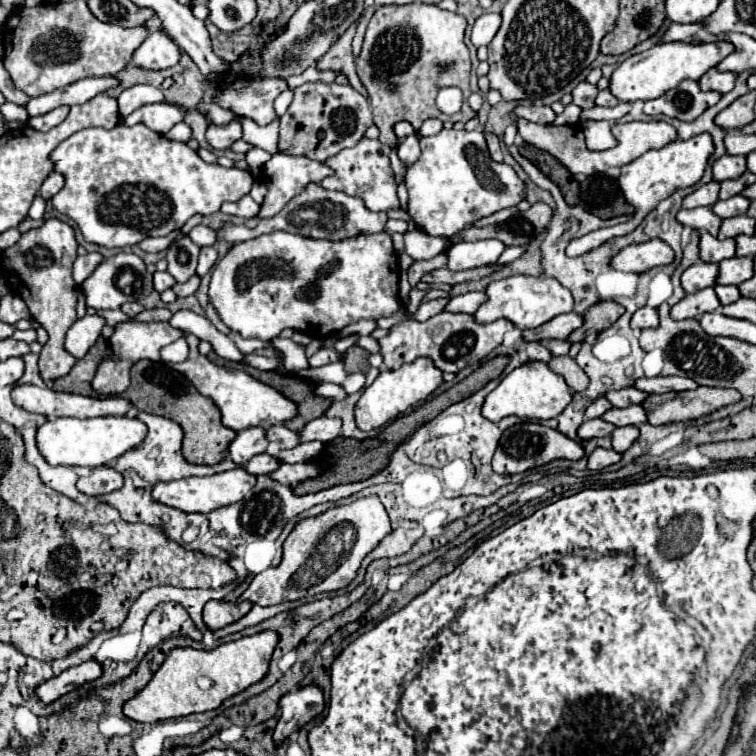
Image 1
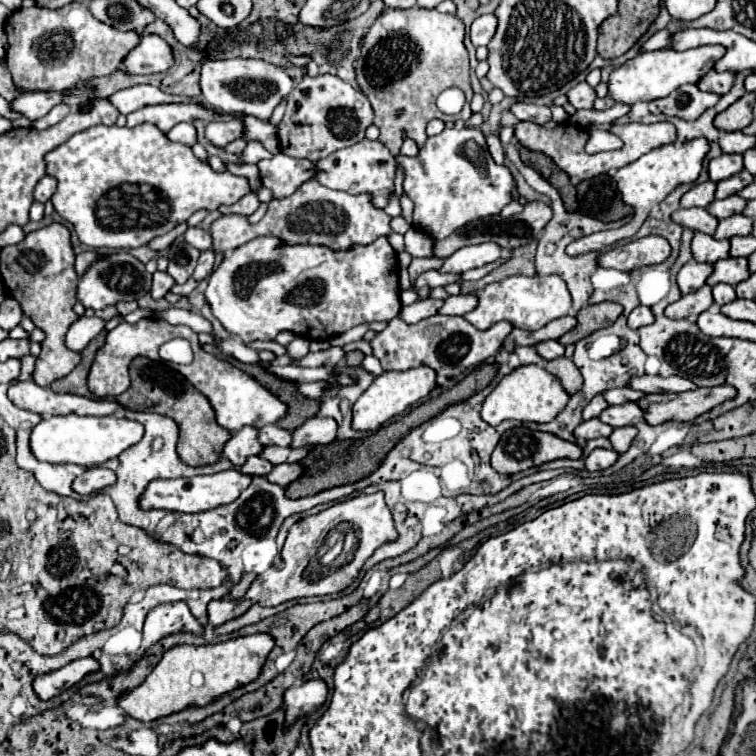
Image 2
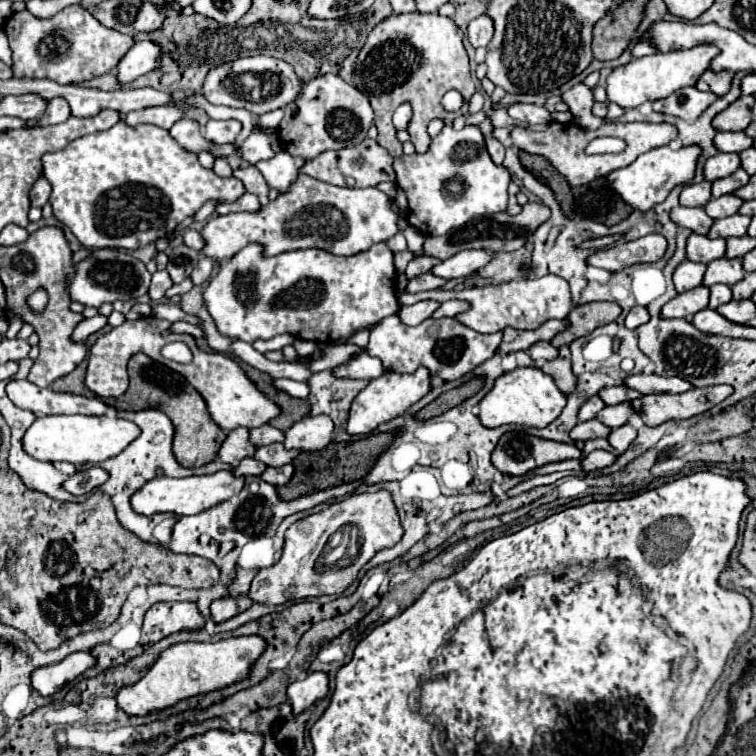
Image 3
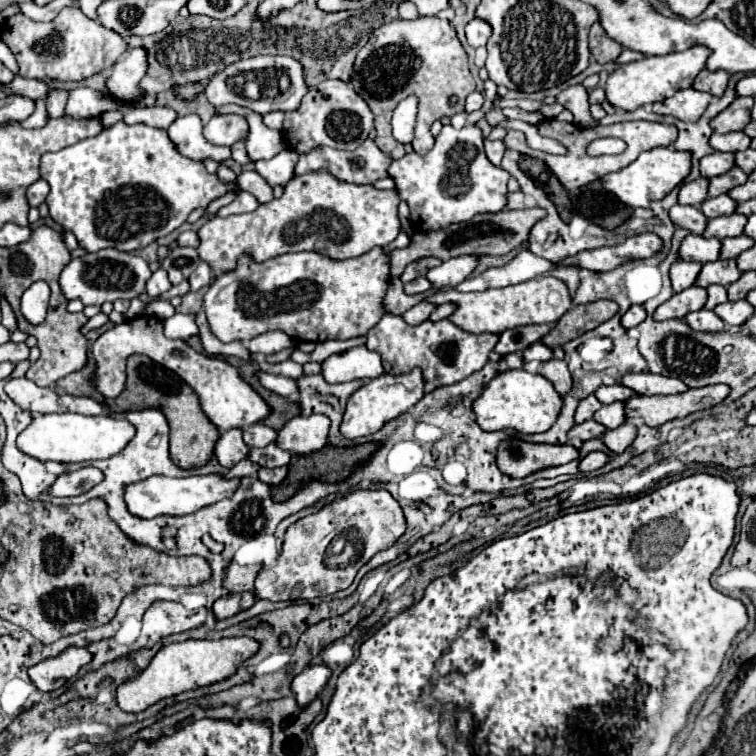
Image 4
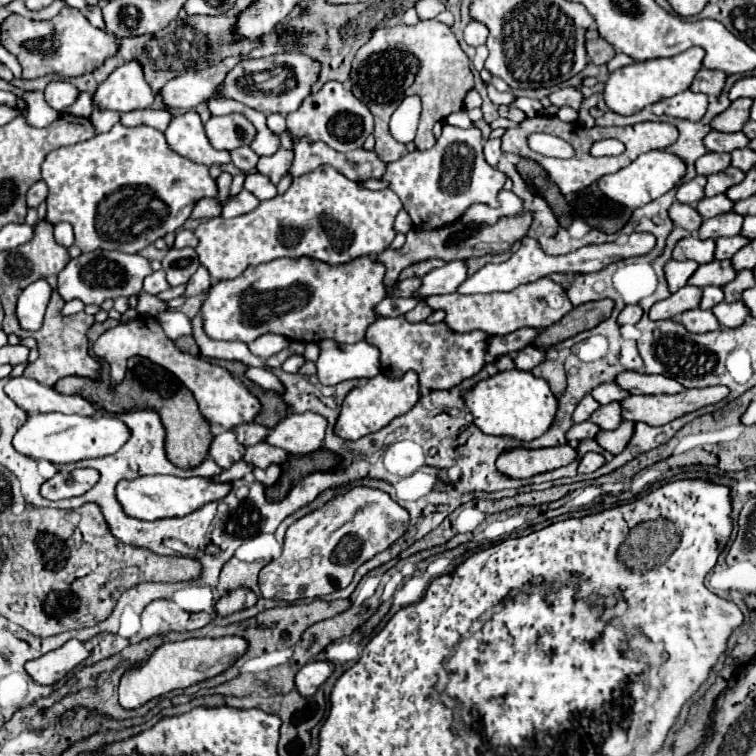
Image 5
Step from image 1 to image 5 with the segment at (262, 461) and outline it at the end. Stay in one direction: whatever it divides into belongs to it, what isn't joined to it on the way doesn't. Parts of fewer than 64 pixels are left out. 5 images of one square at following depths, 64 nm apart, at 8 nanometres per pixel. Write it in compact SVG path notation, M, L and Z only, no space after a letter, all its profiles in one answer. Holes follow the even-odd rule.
M240 460L240 462L236 462L232 468L224 470L224 472L218 474L218 476L214 476L214 480L216 480L216 482L236 482L236 480L240 480L240 478L244 478L244 476L250 476L252 470L254 470L252 464Z

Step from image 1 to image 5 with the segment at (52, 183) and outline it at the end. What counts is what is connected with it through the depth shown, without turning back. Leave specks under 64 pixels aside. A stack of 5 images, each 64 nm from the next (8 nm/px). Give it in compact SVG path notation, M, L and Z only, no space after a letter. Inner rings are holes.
M44 180L32 184L30 190L28 190L28 206L30 208L36 208L40 202L46 200L46 196L48 196L48 186L46 186Z

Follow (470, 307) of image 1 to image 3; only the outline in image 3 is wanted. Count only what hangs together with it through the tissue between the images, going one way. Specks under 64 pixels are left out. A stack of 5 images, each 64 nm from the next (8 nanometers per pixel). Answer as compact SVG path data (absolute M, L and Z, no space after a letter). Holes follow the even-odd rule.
M448 300L444 304L440 304L440 308L434 312L432 318L442 318L442 316L458 316L462 312L466 312L466 308L470 308L470 304L466 304L464 300Z

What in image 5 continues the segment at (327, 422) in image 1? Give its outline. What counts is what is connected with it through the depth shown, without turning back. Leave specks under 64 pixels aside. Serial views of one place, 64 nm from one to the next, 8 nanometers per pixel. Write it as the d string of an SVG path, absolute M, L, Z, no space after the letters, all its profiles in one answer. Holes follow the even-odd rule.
M316 412L290 414L276 428L272 428L266 442L286 450L288 454L304 456L322 448L326 426L326 418Z

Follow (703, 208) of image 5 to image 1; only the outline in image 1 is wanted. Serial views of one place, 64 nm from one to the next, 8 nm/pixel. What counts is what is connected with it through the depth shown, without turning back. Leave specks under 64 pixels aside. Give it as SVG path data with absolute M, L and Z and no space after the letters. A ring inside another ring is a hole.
M742 194L738 196L732 196L728 200L718 200L712 210L714 214L718 214L720 218L734 218L734 216L740 216L740 214L746 214L750 206L750 200L746 200Z

